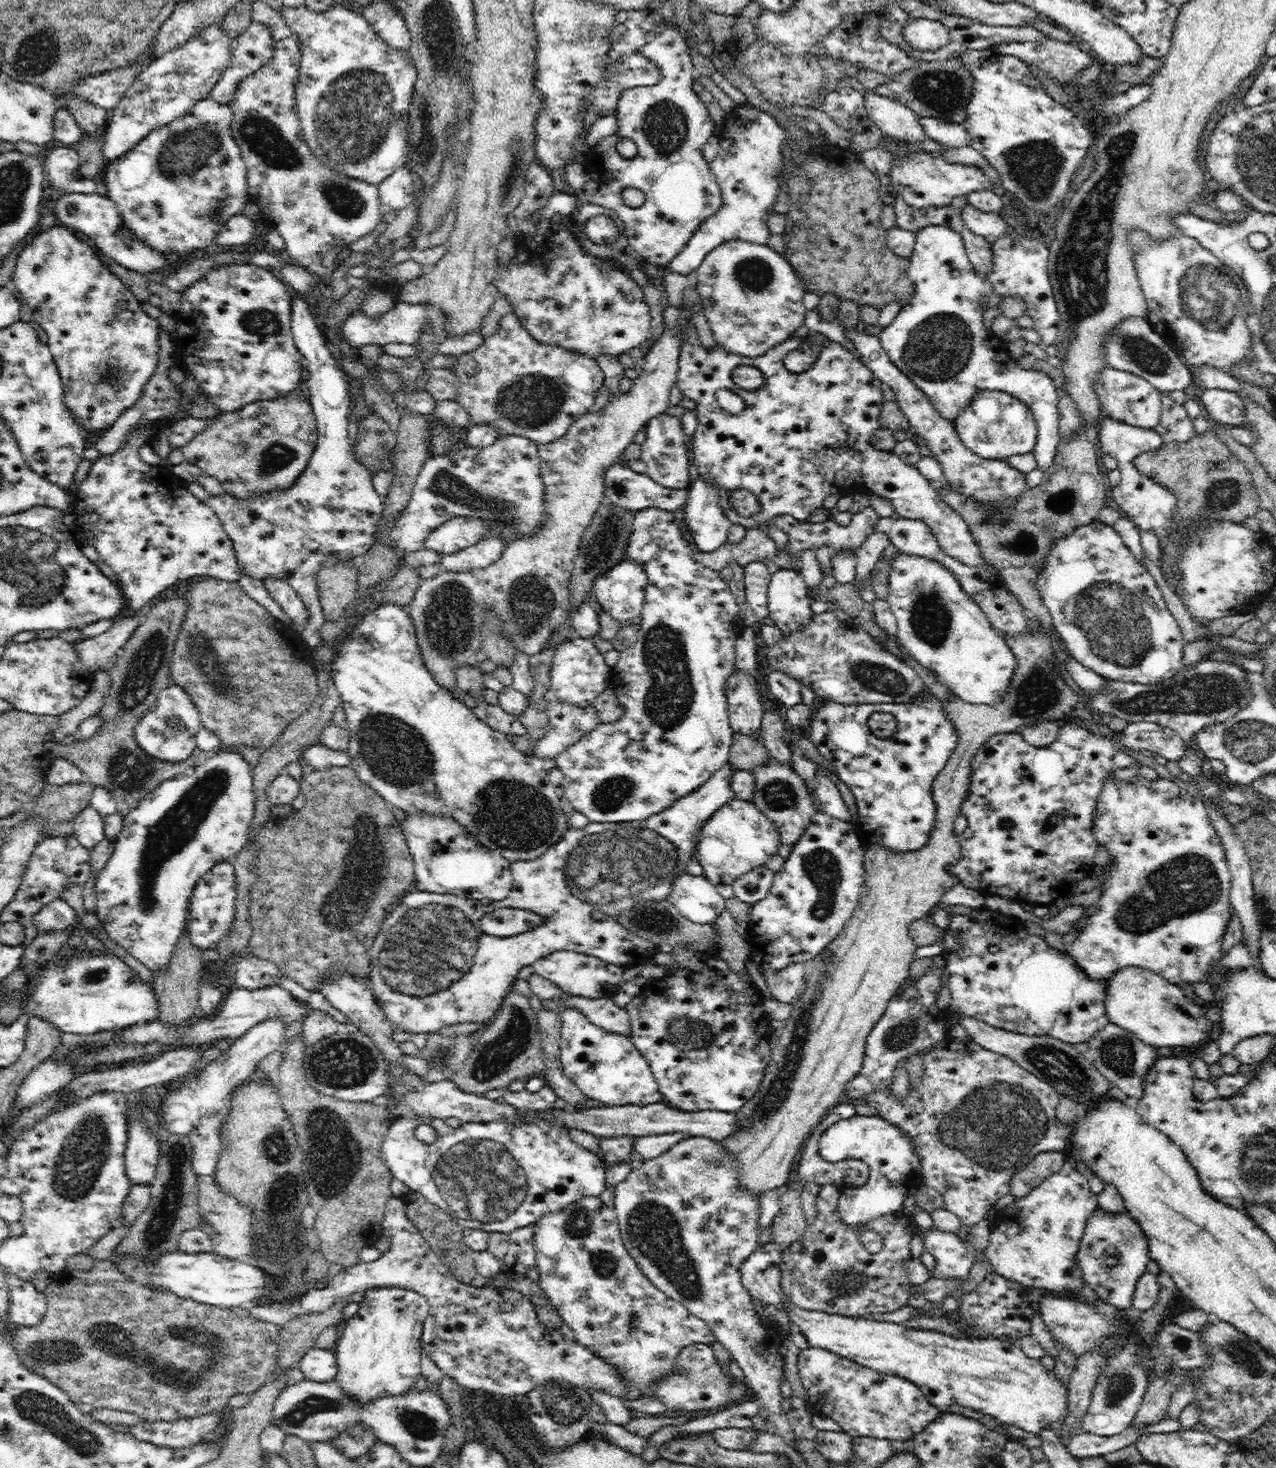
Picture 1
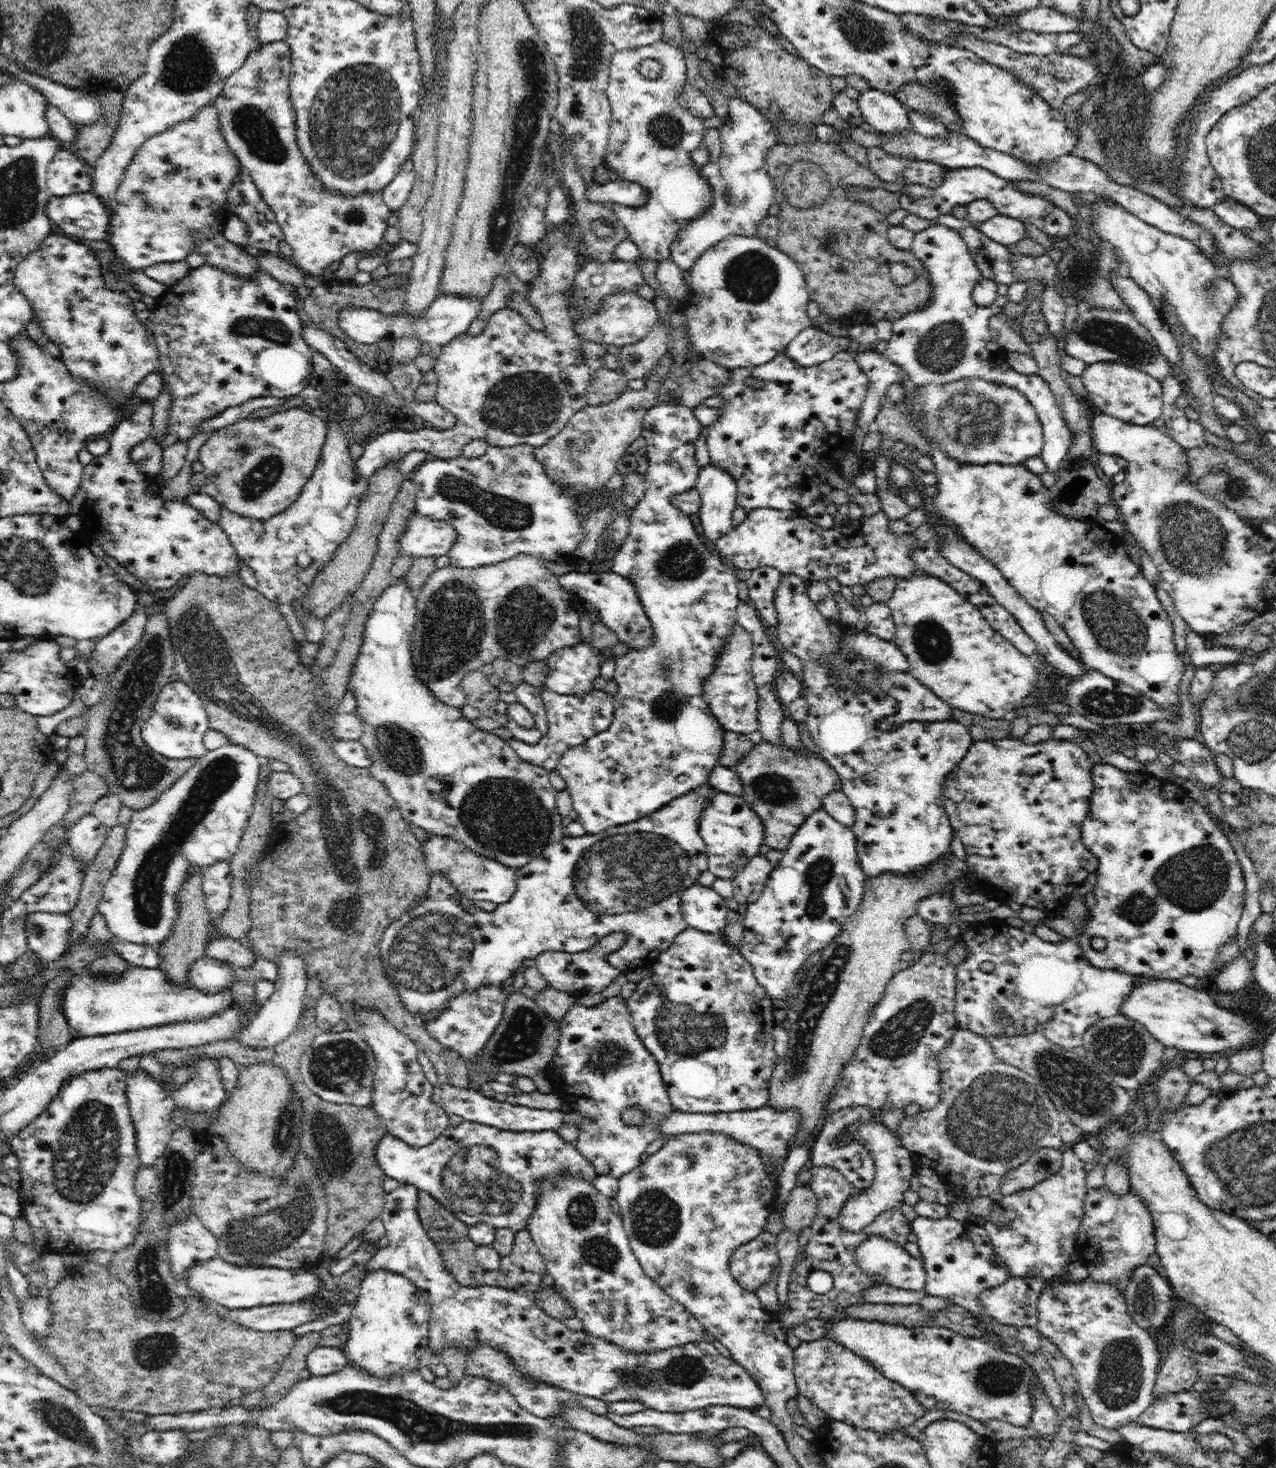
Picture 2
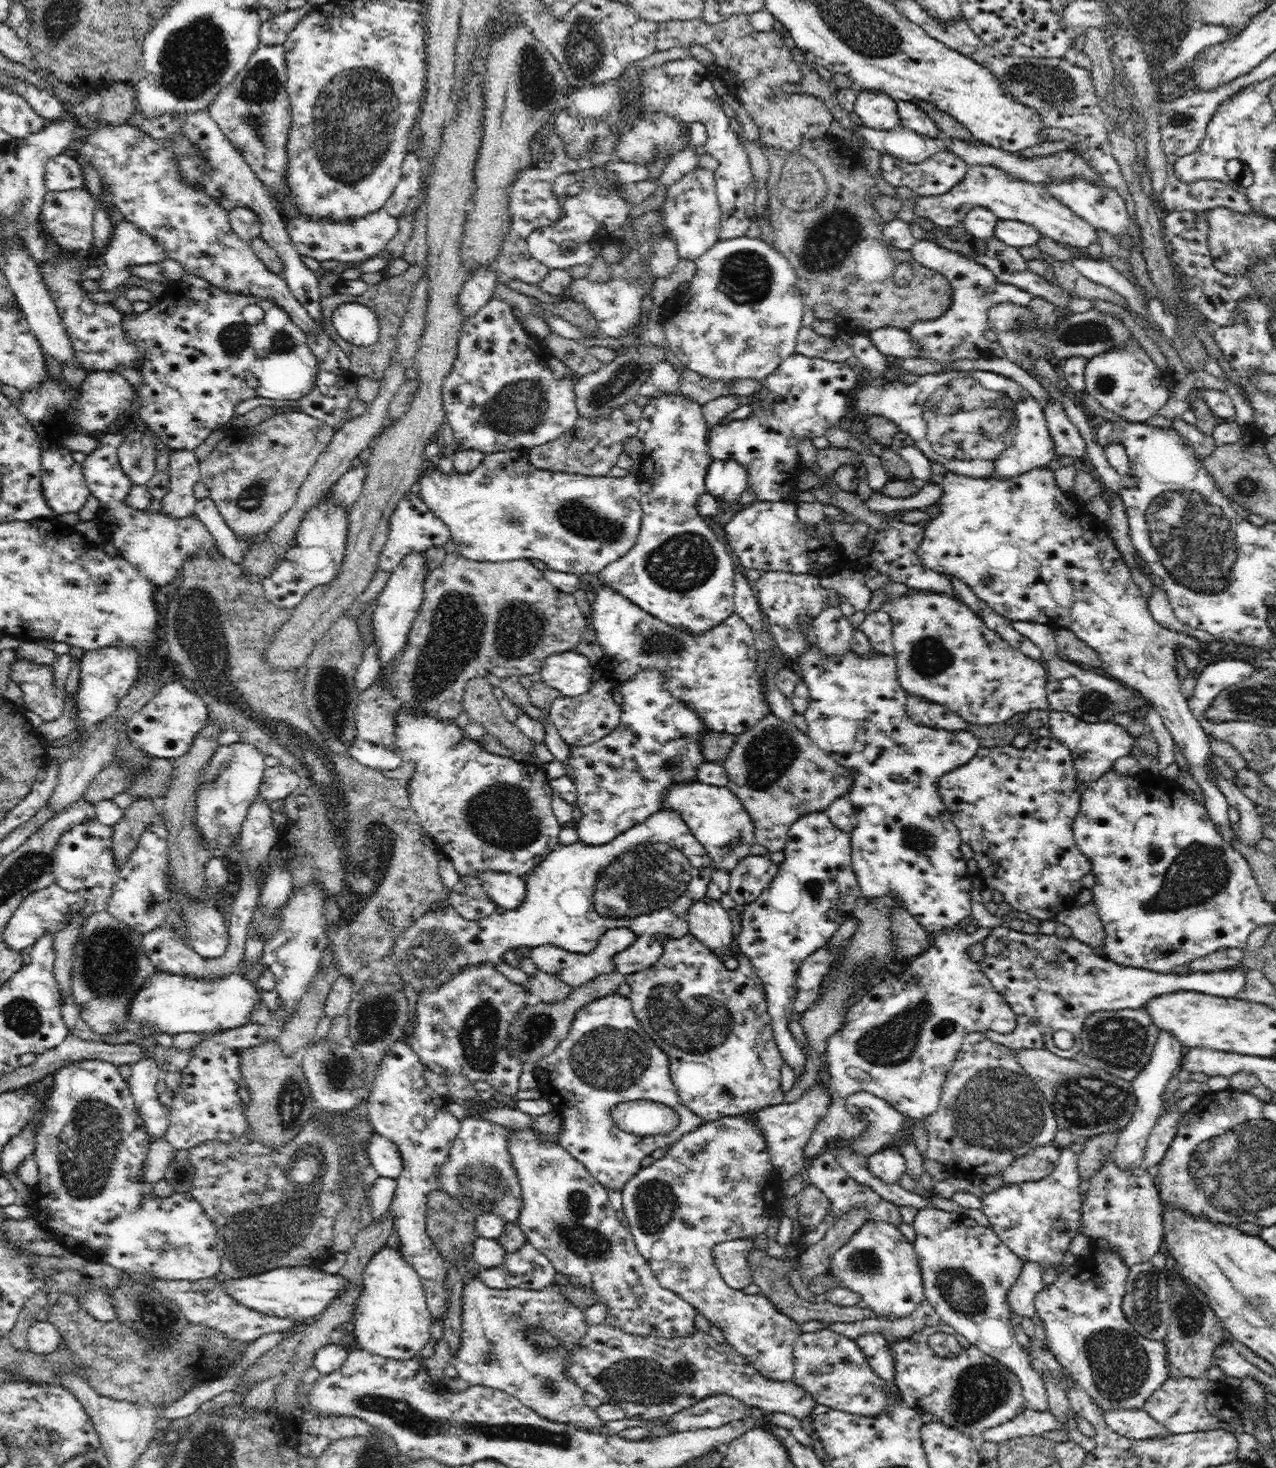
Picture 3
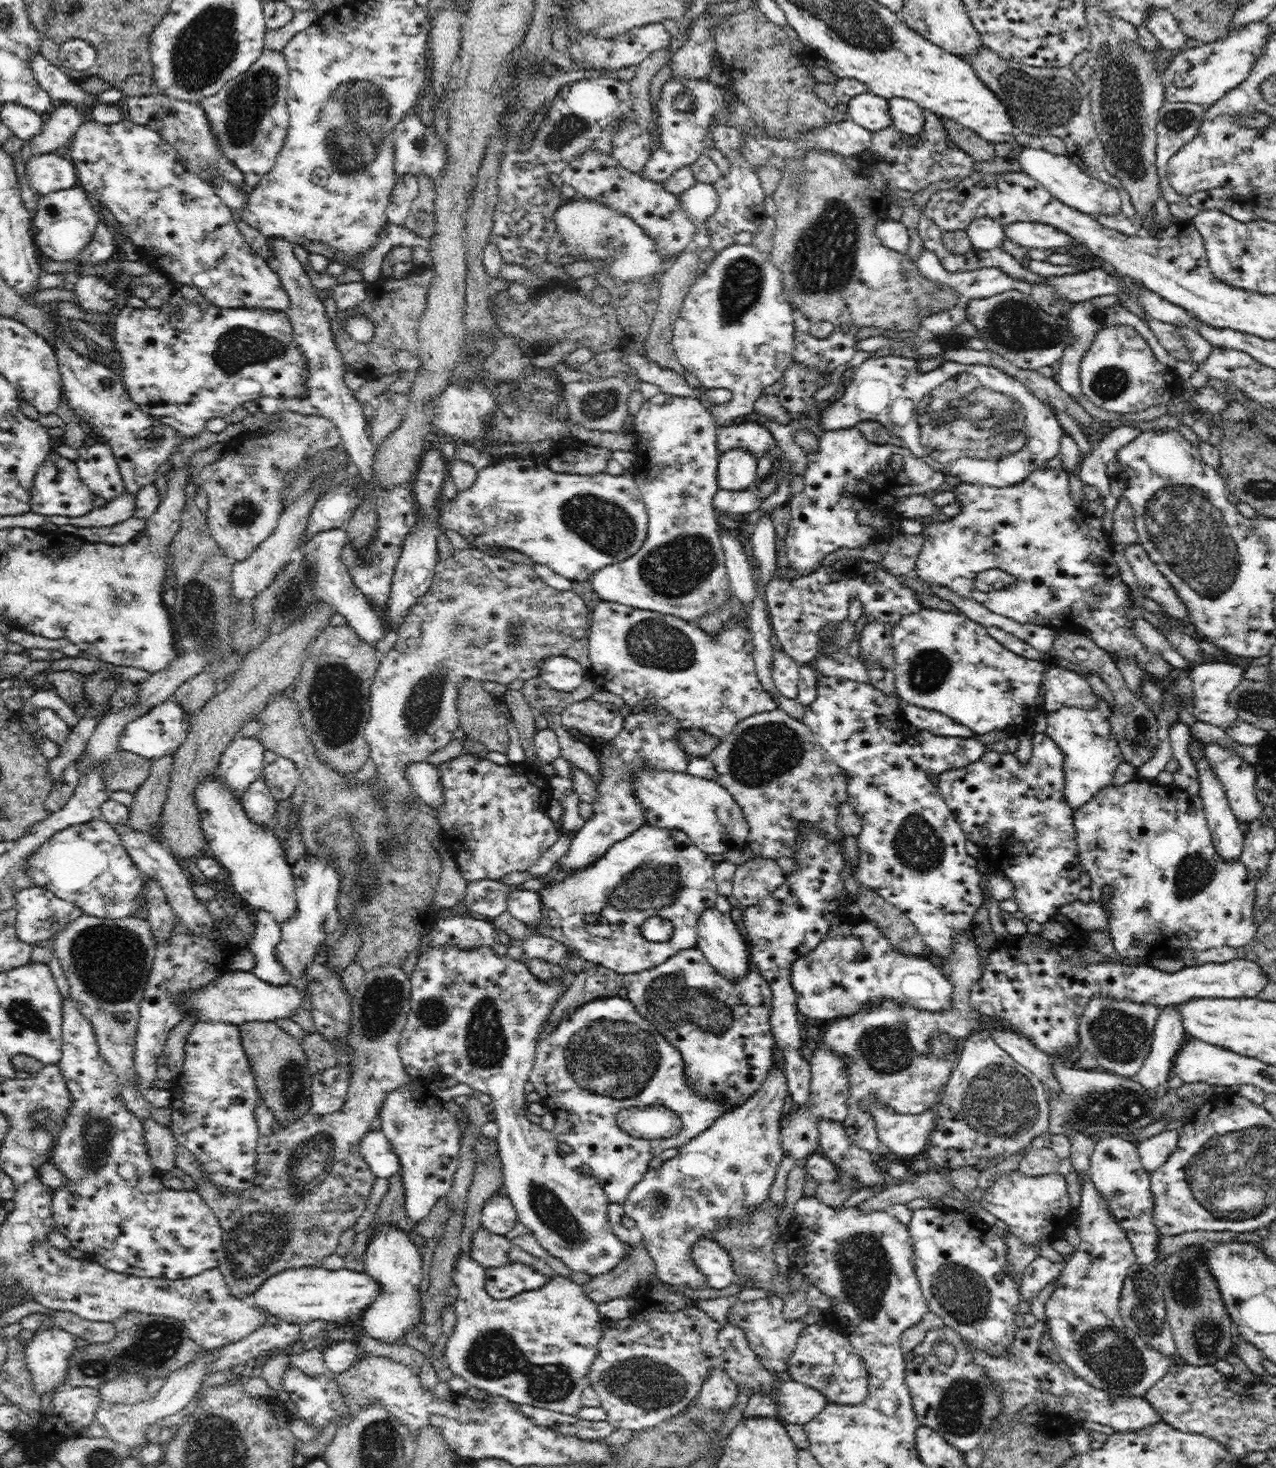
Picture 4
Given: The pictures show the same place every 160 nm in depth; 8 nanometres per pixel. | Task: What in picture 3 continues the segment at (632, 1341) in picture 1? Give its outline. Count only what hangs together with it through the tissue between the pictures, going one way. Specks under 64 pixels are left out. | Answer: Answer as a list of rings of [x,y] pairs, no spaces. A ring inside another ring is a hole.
[[[534,1128],[507,1129],[510,1130],[507,1134],[509,1153],[521,1188],[522,1206],[517,1224],[527,1237],[527,1241],[546,1256],[556,1272],[566,1274],[570,1278],[570,1283],[594,1292],[596,1303],[606,1304],[604,1322],[620,1327],[626,1333],[643,1337],[652,1335],[673,1339],[692,1334],[696,1330],[694,1325],[696,1309],[678,1294],[660,1287],[647,1260],[637,1250],[633,1235],[616,1217],[616,1209],[609,1201],[608,1190],[556,1141],[542,1141]]]

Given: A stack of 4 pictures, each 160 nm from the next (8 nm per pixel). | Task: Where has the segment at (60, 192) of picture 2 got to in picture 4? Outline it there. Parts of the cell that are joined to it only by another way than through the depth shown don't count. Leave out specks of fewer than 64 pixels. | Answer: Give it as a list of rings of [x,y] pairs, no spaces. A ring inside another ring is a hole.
[[[54,153],[34,155],[26,161],[25,175],[38,197],[78,185],[72,161]]]

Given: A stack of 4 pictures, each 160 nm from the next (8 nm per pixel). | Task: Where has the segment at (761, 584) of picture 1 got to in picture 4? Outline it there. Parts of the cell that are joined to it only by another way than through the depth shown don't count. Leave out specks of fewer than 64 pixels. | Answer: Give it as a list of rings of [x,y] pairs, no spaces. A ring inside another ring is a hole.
[[[854,558],[842,560],[843,569],[838,569],[838,580],[832,580],[829,568],[820,566],[812,574],[794,579],[774,578],[766,584],[766,606],[779,646],[799,665],[812,664],[819,654],[820,637],[818,632],[826,624],[837,624],[848,618],[850,598],[857,596],[863,606],[863,614],[869,616],[868,622],[898,624],[902,616],[910,612],[920,612],[923,604],[918,592],[898,580],[882,567],[882,563],[868,562]]]

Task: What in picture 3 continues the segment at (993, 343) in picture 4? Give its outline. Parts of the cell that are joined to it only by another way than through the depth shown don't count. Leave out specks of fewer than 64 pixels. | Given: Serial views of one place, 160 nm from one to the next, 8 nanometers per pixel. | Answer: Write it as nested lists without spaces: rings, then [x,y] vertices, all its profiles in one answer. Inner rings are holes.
[[[1002,302],[988,311],[988,329],[998,335],[998,342],[1005,352],[1005,357],[1032,373],[1034,363],[1041,356],[1059,361],[1080,355],[1090,360],[1094,355],[1110,349],[1124,348],[1134,340],[1131,332],[1115,316],[1091,309],[1085,313],[1060,313],[1055,327],[1044,326],[1039,330],[1037,315],[1030,307],[1019,306],[1014,302]]]

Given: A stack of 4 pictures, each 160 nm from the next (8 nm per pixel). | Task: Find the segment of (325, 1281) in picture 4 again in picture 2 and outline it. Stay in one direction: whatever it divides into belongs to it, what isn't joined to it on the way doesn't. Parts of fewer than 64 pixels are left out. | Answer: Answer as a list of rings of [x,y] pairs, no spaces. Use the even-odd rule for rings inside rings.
[[[221,1257],[191,1266],[182,1278],[186,1287],[203,1298],[210,1299],[230,1309],[245,1309],[268,1304],[290,1304],[308,1300],[319,1295],[321,1279],[310,1268],[308,1270],[284,1270],[276,1266],[243,1267],[230,1264]]]

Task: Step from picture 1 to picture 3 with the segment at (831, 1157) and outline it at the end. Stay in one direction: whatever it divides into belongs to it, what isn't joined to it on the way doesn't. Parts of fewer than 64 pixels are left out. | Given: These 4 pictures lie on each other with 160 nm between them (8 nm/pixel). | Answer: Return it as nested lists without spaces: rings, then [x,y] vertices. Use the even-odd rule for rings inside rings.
[[[882,1148],[869,1156],[867,1161],[870,1171],[889,1185],[897,1184],[906,1170],[906,1160],[897,1148]]]

